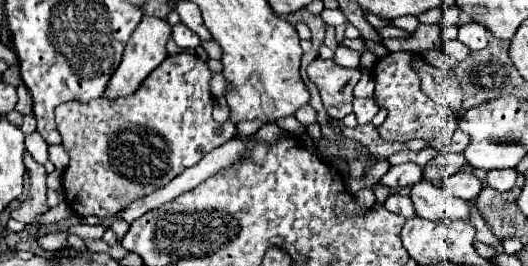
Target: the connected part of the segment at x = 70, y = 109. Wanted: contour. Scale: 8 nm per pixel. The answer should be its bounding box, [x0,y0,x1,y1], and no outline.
[55,52,237,218]

